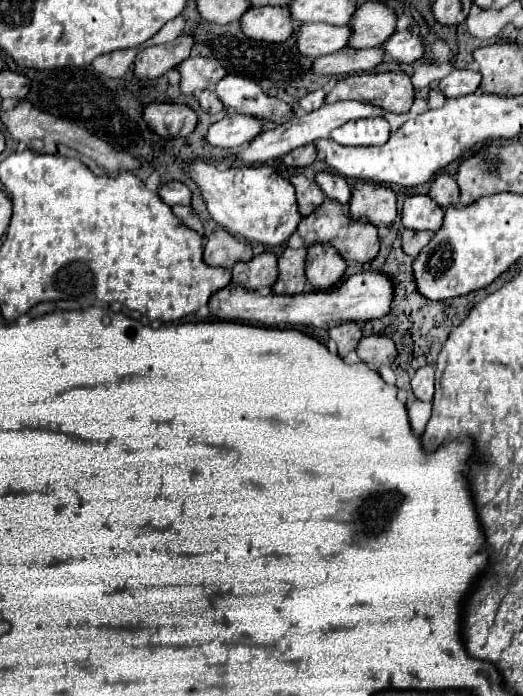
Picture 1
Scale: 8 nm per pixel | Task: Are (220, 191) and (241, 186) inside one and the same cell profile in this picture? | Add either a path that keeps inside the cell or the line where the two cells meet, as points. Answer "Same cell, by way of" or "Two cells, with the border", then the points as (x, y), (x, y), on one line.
Same cell, by way of (231, 191)

